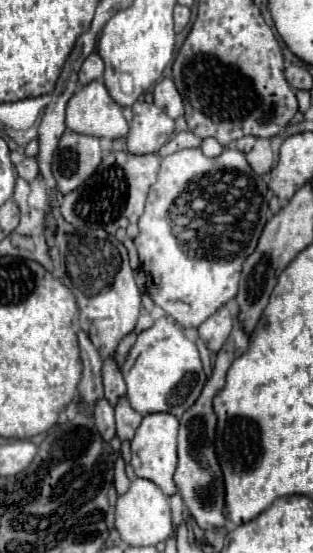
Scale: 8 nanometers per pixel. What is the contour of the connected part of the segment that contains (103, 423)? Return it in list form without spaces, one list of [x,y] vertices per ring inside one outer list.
[[[100,399],[100,401],[96,401],[96,405],[92,409],[92,415],[94,415],[96,427],[98,427],[100,435],[104,437],[104,441],[110,441],[116,435],[116,429],[114,429],[114,407],[106,399]]]

